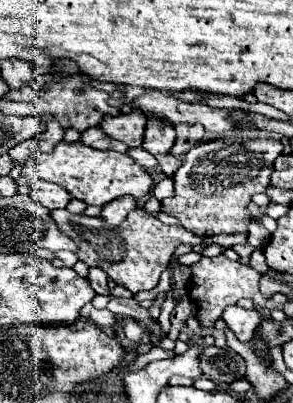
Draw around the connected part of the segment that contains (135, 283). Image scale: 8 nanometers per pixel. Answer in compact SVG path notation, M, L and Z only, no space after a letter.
M55 209L51 211L53 221L57 227L61 227L61 233L69 235L77 243L75 255L79 261L101 267L117 285L127 287L129 291L149 291L159 283L161 273L167 269L167 263L171 261L175 249L179 245L221 245L231 247L233 243L247 243L247 235L219 235L219 237L207 237L201 239L189 231L185 231L181 225L165 225L159 219L151 217L143 209L135 209L127 215L125 223L113 227L105 223L101 217L89 217L89 215L75 215L67 209Z

